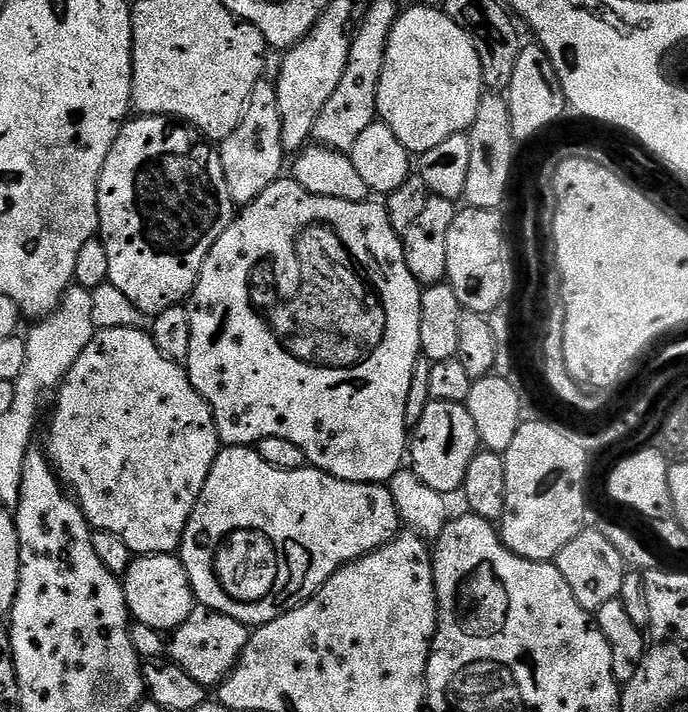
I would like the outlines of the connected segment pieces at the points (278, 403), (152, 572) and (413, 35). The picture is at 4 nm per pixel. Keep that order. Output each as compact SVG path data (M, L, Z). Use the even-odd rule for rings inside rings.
M281 178L273 182L253 204L243 205L244 212L235 217L232 225L214 242L210 254L202 262L202 270L196 279L196 285L192 287L192 295L186 301L186 307L190 314L190 354L186 361L186 371L190 382L198 390L198 394L212 408L212 417L216 423L216 433L220 435L221 445L224 446L256 446L266 438L286 438L286 442L294 442L302 454L306 454L308 464L314 468L321 468L339 480L349 480L359 484L382 484L387 485L392 475L401 471L406 464L406 453L410 448L410 426L406 422L406 402L410 394L410 378L414 378L414 366L421 359L420 339L418 338L418 322L420 321L420 294L422 286L410 274L410 266L406 266L406 254L404 253L404 241L401 233L395 232L390 226L387 207L383 203L375 204L375 199L359 200L358 202L346 202L342 198L326 198L315 196L306 191L302 185L297 184L295 179Z
M176 554L136 556L122 578L122 583L131 619L162 634L175 632L178 626L182 626L182 622L186 622L186 618L190 618L193 608L198 604L192 595L190 578L184 564Z
M409 6L396 17L390 30L390 38L386 46L386 58L382 62L382 74L376 91L376 115L394 134L398 142L406 146L410 154L419 154L426 150L434 150L446 138L454 138L467 133L471 129L474 118L478 114L480 99L486 95L484 75L478 58L478 50L474 50L474 42L440 8L418 8Z

